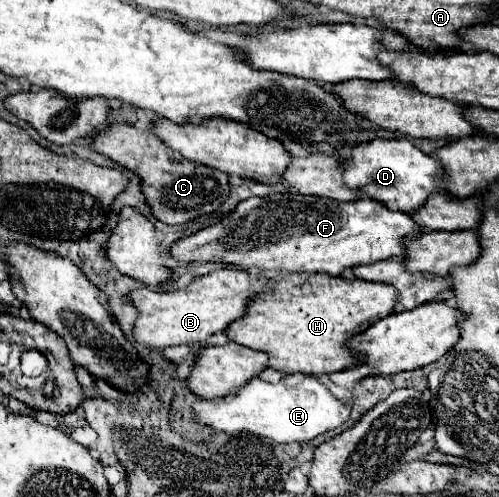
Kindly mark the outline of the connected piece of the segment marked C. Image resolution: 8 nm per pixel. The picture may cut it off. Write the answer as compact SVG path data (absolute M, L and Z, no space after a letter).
M113 123L99 131L91 141L91 147L141 179L141 193L151 209L151 215L167 225L187 223L199 215L213 213L221 207L231 189L225 173L183 159L177 151L165 147L161 139L155 139L151 131L137 131L127 123Z

